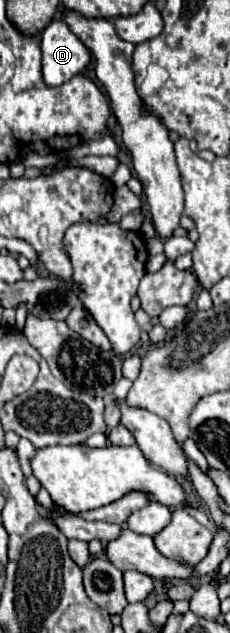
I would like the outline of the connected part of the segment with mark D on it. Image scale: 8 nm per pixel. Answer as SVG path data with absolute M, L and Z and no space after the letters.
M52 20L40 32L40 48L42 48L42 74L48 86L60 86L68 82L74 74L80 74L90 62L90 50L80 42L80 38L68 28L64 20Z

